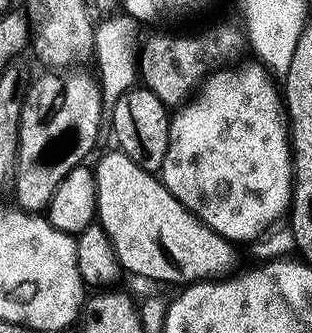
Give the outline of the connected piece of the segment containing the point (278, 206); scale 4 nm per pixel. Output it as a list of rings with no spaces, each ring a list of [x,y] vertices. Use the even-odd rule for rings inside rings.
[[[251,62],[213,70],[195,94],[171,112],[170,145],[166,149],[166,161],[162,161],[158,172],[165,189],[185,209],[193,211],[222,238],[237,244],[260,239],[273,226],[271,223],[275,219],[283,215],[285,218],[292,202],[294,182],[290,124],[281,88],[263,63]]]

